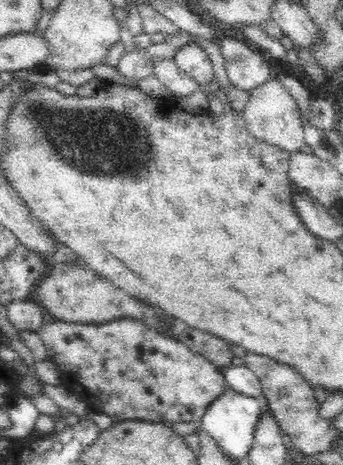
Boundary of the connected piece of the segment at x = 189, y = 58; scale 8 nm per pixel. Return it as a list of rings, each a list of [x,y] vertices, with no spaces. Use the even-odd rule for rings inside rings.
[[[188,44],[182,47],[173,59],[174,63],[190,77],[194,78],[202,87],[206,87],[214,77],[211,61],[196,44]]]

